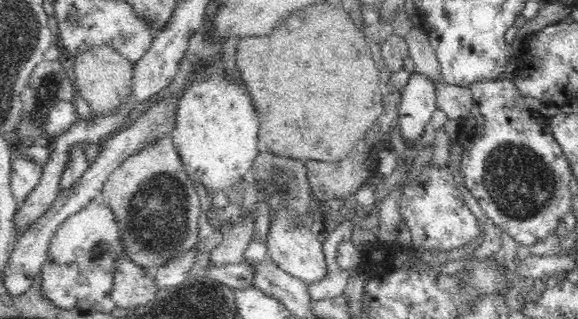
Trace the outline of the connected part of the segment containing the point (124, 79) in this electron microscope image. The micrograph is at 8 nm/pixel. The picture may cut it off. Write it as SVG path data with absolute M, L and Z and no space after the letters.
M107 45L90 47L76 57L74 69L79 94L89 103L93 113L102 115L118 111L130 99L134 65L114 48Z

